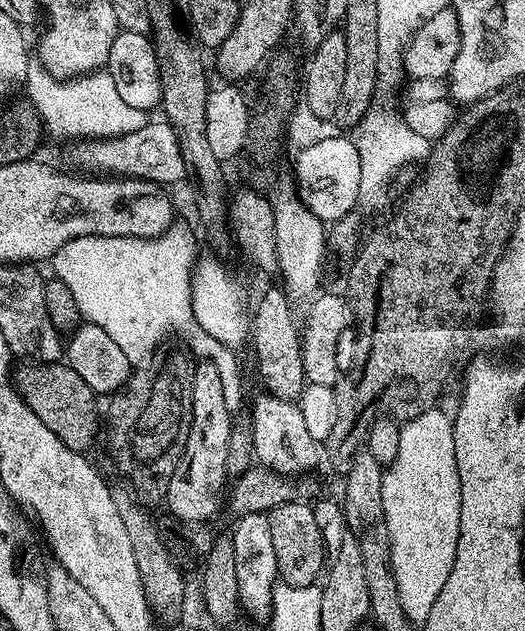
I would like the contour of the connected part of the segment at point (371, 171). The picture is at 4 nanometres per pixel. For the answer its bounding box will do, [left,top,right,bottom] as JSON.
[355,106,430,201]

